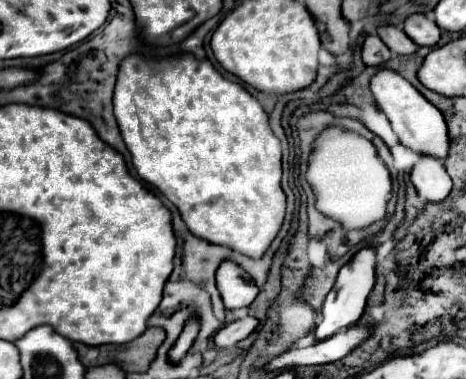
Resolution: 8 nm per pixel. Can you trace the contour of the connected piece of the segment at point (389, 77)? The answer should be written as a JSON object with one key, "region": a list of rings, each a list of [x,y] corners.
{"region":[[[379,70],[371,78],[371,92],[377,106],[385,112],[387,120],[391,122],[399,144],[413,150],[415,154],[433,156],[445,164],[449,154],[449,132],[439,108],[435,108],[427,98],[423,98],[417,88],[413,88],[401,74],[393,70]]]}

